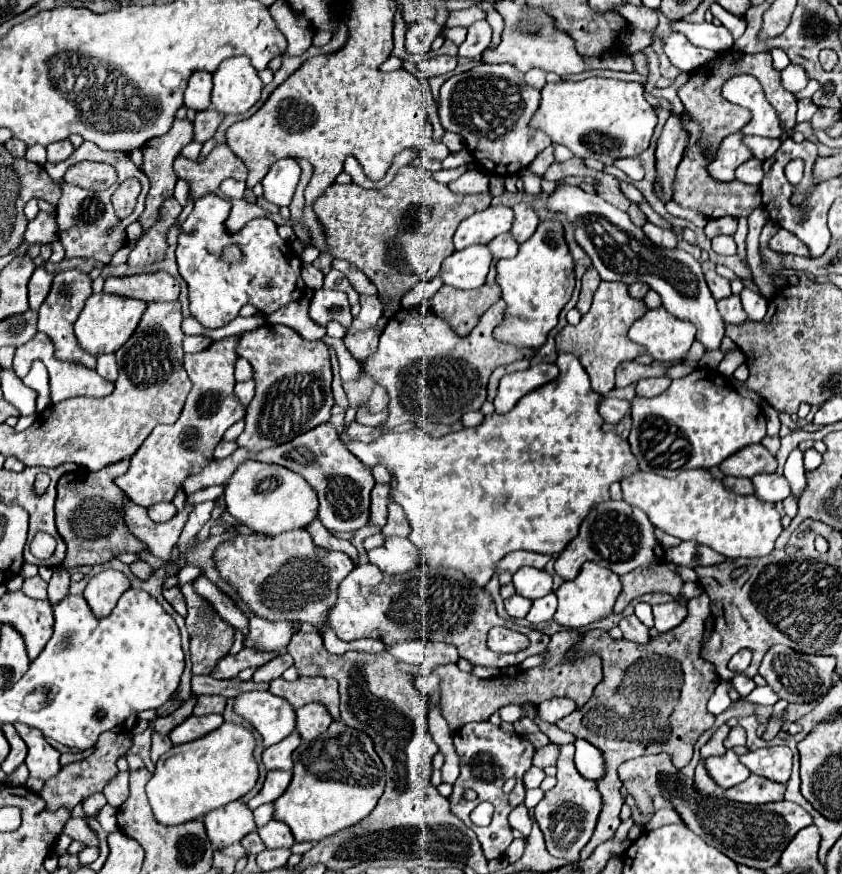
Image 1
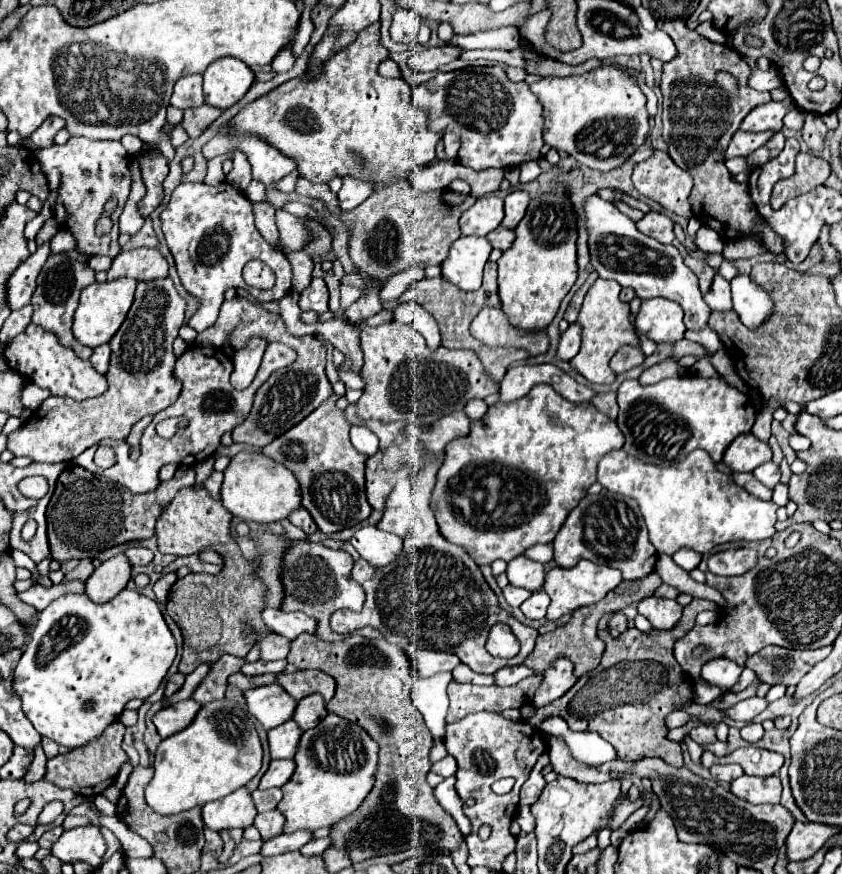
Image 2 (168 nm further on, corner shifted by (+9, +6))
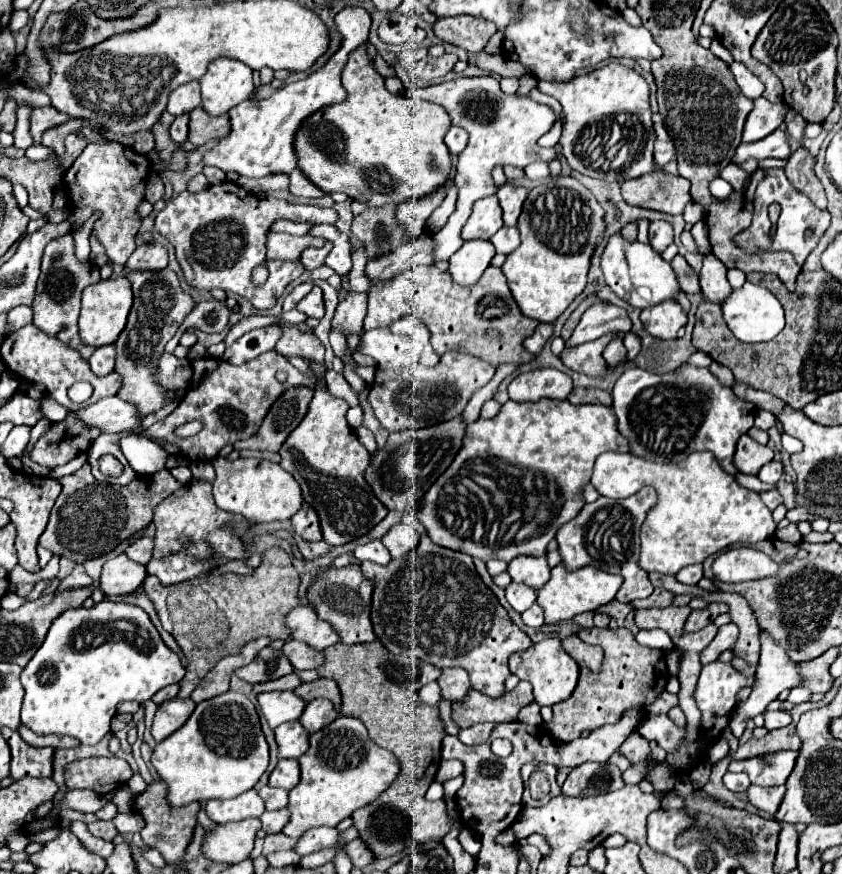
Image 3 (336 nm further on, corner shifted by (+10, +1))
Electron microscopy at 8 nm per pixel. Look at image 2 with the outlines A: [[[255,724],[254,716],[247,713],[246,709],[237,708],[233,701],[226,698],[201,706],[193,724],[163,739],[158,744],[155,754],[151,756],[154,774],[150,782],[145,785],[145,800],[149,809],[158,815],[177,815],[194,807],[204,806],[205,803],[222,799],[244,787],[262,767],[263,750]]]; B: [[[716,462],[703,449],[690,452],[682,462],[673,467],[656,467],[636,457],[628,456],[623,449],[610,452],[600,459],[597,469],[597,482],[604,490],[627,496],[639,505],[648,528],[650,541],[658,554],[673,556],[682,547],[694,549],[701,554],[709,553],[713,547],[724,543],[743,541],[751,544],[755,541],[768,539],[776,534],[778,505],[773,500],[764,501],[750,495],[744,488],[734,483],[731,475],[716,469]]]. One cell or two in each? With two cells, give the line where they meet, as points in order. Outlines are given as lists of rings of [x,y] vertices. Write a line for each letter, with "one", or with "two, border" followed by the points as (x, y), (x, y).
A: one
B: one

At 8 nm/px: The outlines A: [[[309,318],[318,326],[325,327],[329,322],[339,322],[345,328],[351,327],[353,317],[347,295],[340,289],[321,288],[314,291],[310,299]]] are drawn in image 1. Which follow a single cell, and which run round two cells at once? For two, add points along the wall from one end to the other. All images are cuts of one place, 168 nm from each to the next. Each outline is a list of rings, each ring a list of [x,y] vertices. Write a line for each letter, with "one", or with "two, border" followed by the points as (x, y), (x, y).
A: one

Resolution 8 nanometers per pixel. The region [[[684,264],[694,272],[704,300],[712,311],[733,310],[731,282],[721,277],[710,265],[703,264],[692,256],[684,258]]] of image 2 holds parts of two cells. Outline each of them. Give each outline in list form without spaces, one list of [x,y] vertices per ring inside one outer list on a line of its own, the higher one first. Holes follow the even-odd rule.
[[[692,256],[684,258],[684,264],[686,264],[686,266],[694,272],[699,282],[701,293],[703,295],[709,293],[710,286],[712,286],[712,282],[714,281],[717,271],[712,269],[710,265],[703,264],[701,261],[693,258]]]
[[[716,273],[712,286],[710,286],[710,292],[703,296],[712,311],[725,312],[733,310],[731,282],[726,281],[718,273]]]

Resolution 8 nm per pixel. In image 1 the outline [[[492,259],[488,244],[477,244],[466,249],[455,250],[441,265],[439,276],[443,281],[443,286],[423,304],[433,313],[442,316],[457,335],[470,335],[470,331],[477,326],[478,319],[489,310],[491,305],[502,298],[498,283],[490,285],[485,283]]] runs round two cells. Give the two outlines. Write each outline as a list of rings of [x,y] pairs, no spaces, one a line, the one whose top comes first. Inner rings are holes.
[[[477,244],[455,250],[443,261],[439,276],[443,284],[450,285],[454,289],[477,289],[486,285],[485,278],[492,259],[488,244]]]
[[[496,282],[473,290],[454,289],[443,284],[423,305],[442,316],[457,335],[466,336],[489,307],[501,298],[502,291]]]

